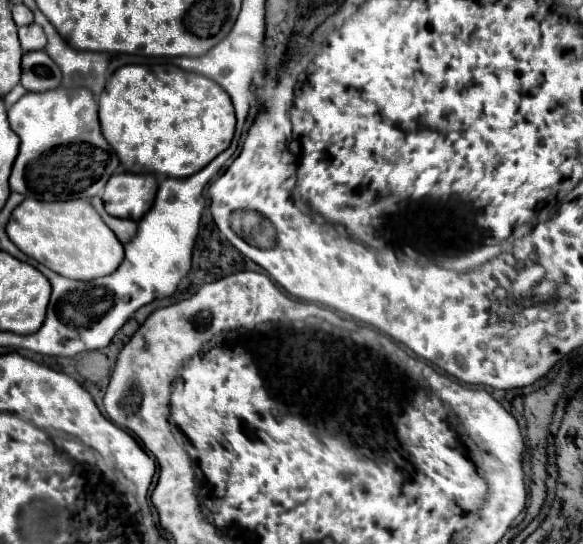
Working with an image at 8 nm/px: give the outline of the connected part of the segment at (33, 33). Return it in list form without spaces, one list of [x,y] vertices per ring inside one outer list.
[[[29,24],[29,26],[21,26],[19,28],[19,40],[21,40],[21,48],[25,52],[29,50],[43,50],[45,48],[45,34],[37,24]]]

